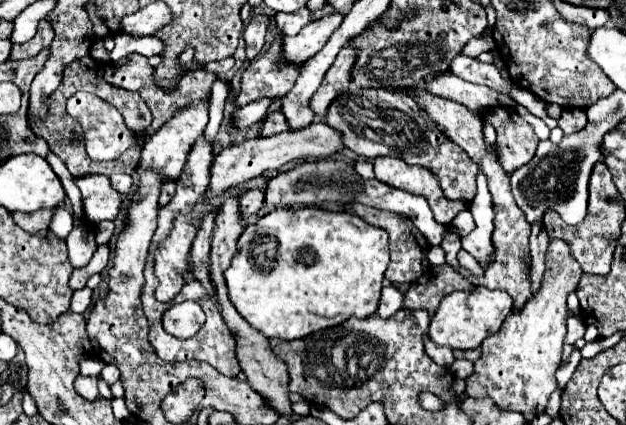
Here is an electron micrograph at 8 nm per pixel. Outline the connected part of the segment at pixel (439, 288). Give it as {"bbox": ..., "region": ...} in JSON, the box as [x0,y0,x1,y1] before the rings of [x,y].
{"bbox":[404,265,472,311],"region":[[[448,265],[430,267],[416,283],[410,285],[404,297],[404,307],[436,311],[446,295],[454,291],[470,291],[470,289],[472,289],[470,281],[458,275],[452,267]]]}

